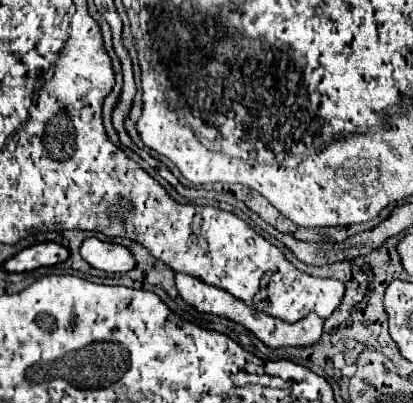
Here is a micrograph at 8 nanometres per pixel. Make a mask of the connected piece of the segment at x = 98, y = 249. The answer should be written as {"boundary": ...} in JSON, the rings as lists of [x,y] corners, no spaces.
{"boundary":[[[87,238],[81,244],[81,256],[99,270],[105,272],[129,272],[135,268],[135,256],[129,248],[99,238]]]}

